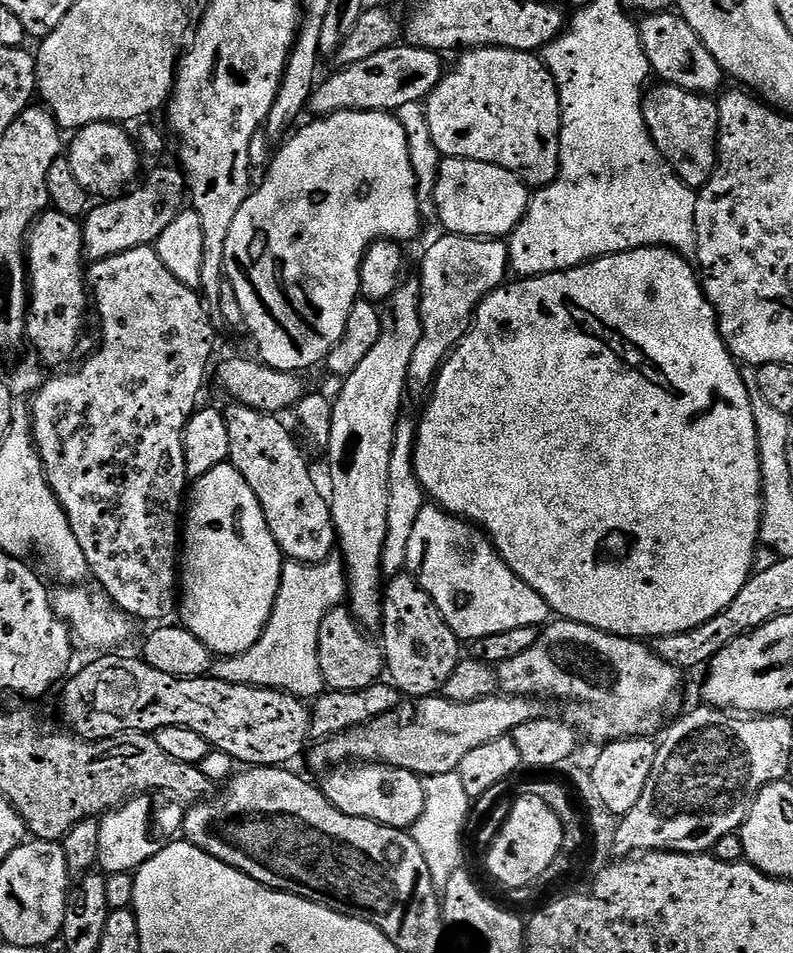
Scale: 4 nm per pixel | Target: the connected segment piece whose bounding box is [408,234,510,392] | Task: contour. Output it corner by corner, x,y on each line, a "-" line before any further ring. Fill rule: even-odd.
455,234
441,237
425,250
418,275
422,338
408,367
410,388
416,392
431,389
444,361
472,327
477,306
505,283
504,275
510,272
508,245
503,239

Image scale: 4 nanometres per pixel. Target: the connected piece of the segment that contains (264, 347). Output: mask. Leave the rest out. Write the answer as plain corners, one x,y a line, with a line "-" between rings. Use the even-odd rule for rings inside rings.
335,112
311,121
300,133
289,135
279,145
280,153
272,160
264,181
249,192
246,202
242,202
242,210
238,210
234,222
230,225
230,234
226,241
226,262
224,275
234,286
234,294
238,294
238,302
242,306
244,328
256,339
259,359
271,368
283,372
303,373
303,368
312,368
315,364
323,365
332,353
332,345
340,343
346,330
346,322
352,309
357,307
360,296
360,267
364,255
375,240
394,240
405,242
412,240
420,232
422,213
418,202
418,190
414,178
414,166
410,166
410,146
406,142
406,130
402,130
399,115
390,112

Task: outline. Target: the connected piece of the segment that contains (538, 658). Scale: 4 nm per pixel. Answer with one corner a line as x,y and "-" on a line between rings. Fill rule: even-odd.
556,618
540,628
538,642
534,642
530,650
518,654
518,658
510,658
510,662
499,664
498,675
500,688
507,695
537,698
553,696
556,700
569,700
573,704
571,723
583,735
585,732
590,739
597,740
597,745
603,746
611,740
625,740
631,736
651,737
659,733
669,719
668,711
680,700
682,672
662,659
655,647
647,643
626,636
615,636
582,622

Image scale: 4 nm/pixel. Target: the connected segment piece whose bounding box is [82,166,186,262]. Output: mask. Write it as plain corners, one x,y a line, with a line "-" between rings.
179,167
160,168
153,174
152,180
156,184
133,187
115,198
97,203
100,205
97,208
95,205
83,217
84,248
89,261
95,262
126,250
155,245
159,236
185,207
186,181

